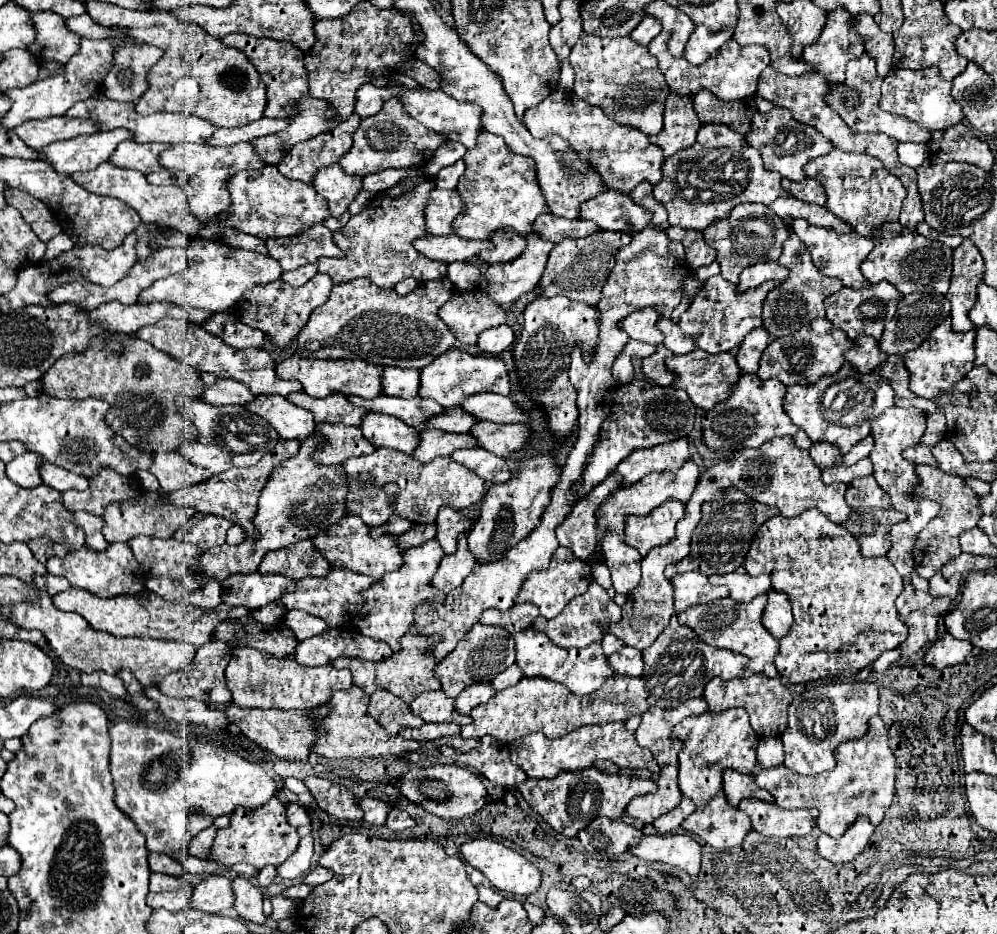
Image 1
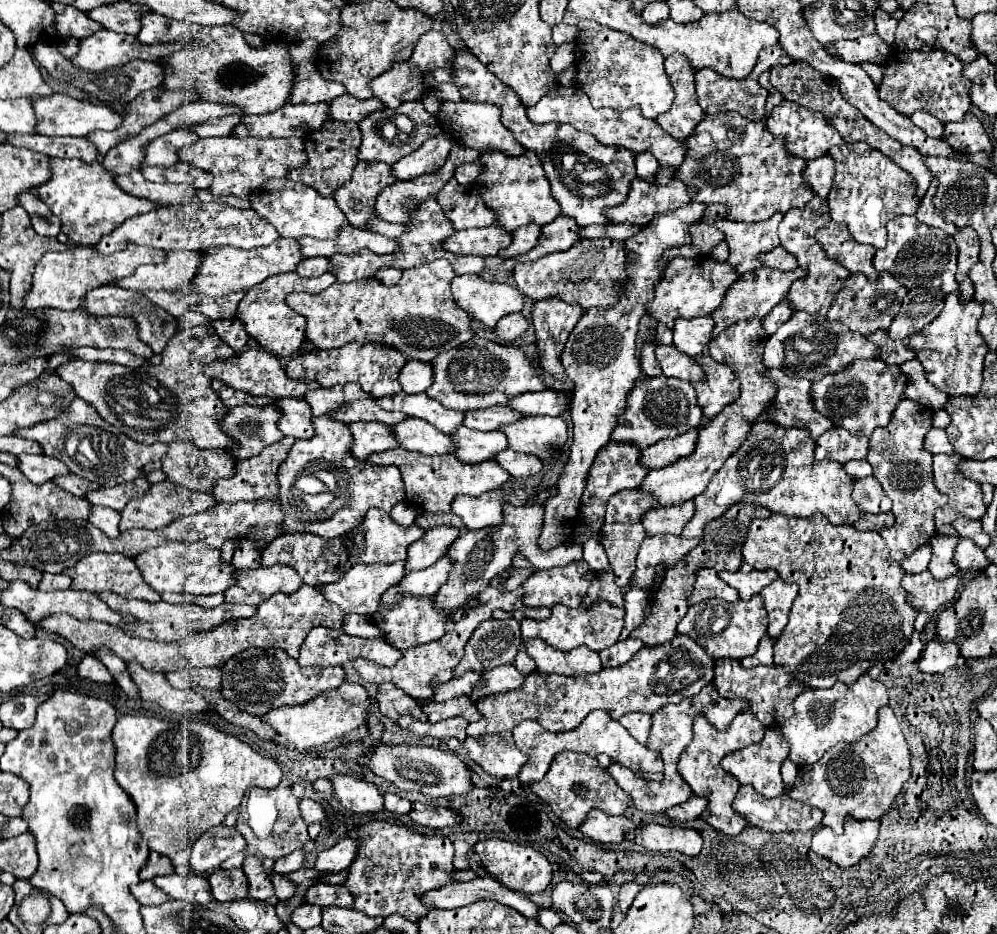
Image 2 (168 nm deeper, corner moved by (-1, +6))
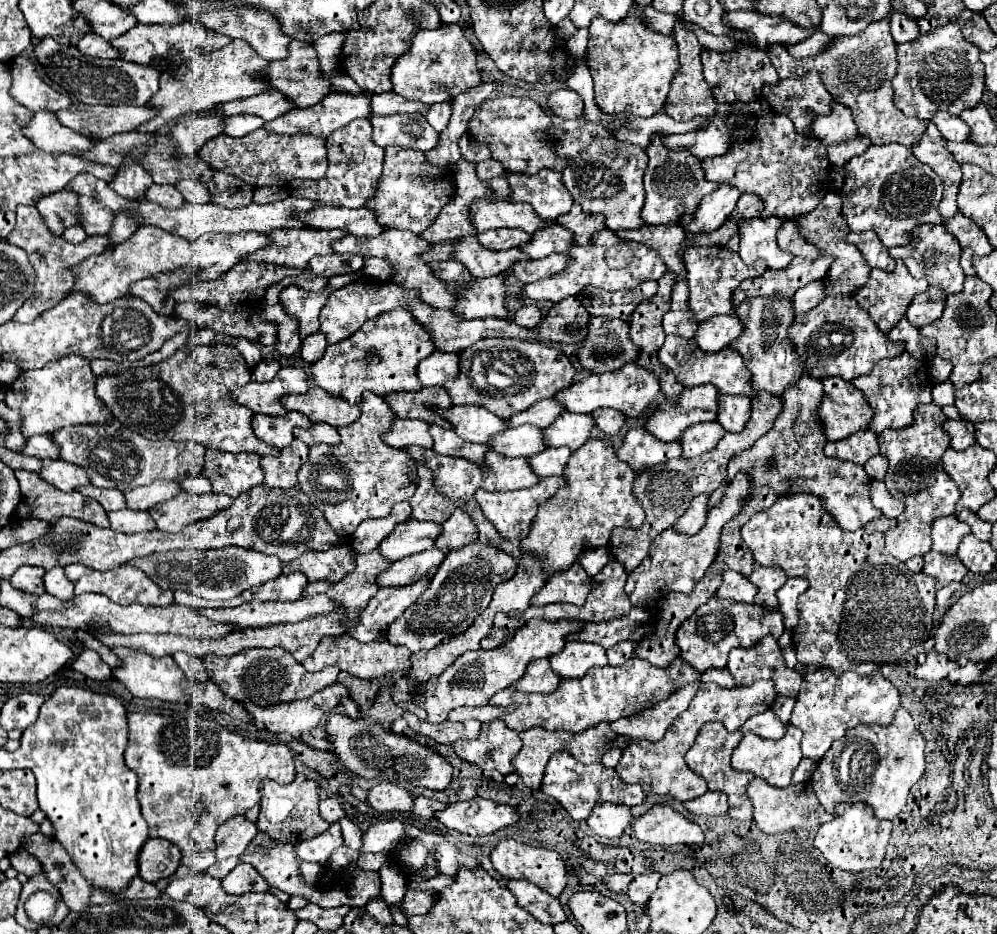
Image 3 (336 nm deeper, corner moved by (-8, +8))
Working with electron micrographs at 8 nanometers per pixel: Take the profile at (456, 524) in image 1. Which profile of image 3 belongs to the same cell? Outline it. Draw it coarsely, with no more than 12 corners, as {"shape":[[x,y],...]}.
{"shape":[[564,478],[514,492],[478,490],[484,516],[508,540],[522,540],[538,506]]}

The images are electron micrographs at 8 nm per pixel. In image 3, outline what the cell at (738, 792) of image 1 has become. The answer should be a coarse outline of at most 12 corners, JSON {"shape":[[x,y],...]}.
{"shape":[[802,730],[784,738],[746,734],[734,748],[734,770],[770,786],[790,786],[802,760]]}

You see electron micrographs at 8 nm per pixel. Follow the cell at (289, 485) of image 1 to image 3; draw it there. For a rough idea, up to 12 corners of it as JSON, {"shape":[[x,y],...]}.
{"shape":[[362,394],[338,446],[310,446],[298,488],[338,536],[414,496],[396,418]]}

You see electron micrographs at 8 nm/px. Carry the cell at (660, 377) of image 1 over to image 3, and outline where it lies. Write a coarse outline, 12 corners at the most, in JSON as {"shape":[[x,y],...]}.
{"shape":[[666,336],[658,360],[680,384],[750,394],[750,372],[730,348],[702,352]]}

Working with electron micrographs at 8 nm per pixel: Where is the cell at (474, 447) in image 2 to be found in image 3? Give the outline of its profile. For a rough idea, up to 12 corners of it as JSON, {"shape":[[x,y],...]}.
{"shape":[[534,426],[508,428],[490,438],[502,456],[534,456],[546,446]]}

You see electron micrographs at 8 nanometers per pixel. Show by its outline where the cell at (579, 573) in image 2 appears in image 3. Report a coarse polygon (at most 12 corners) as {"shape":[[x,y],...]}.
{"shape":[[574,562],[548,578],[532,606],[584,606],[590,576]]}

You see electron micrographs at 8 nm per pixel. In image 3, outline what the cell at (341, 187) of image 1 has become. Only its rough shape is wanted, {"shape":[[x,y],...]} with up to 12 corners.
{"shape":[[386,148],[366,208],[420,234],[454,196],[454,174],[424,152]]}

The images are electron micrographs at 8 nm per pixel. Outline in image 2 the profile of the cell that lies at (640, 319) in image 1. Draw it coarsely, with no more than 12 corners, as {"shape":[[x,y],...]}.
{"shape":[[709,256],[675,258],[655,284],[647,314],[715,312],[739,272]]}

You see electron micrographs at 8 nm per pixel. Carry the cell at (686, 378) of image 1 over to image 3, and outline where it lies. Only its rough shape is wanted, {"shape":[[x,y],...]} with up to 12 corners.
{"shape":[[718,396],[718,422],[740,432],[750,418],[750,398]]}

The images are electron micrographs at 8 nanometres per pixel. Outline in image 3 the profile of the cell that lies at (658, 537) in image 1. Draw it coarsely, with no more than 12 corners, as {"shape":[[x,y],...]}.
{"shape":[[708,494],[696,496],[672,528],[688,536],[706,522]]}

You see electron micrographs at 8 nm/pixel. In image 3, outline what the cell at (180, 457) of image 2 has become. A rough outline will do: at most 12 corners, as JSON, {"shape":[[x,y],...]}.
{"shape":[[208,448],[202,476],[214,492],[236,498],[260,486],[254,452]]}

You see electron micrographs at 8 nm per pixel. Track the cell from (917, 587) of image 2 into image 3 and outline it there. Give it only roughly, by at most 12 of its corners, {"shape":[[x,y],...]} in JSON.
{"shape":[[930,550],[922,572],[938,586],[962,582],[968,570],[956,556]]}

